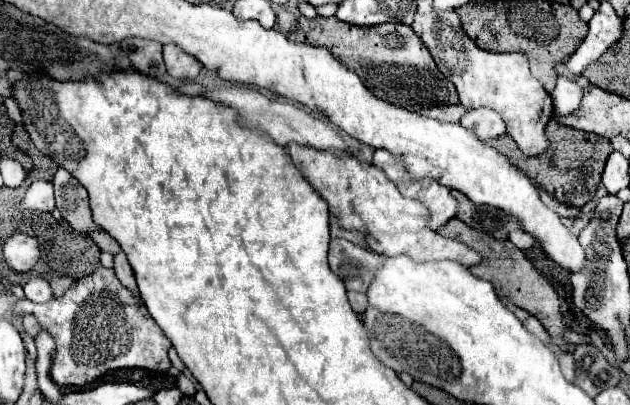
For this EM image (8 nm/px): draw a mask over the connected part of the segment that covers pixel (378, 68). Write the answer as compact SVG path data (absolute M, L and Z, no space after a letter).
M301 16L297 22L297 32L291 34L289 38L301 44L327 48L337 60L345 62L351 70L355 70L363 84L377 98L391 102L395 106L419 112L431 106L459 104L457 88L439 72L431 52L427 50L423 40L419 40L411 26L389 22L373 28L359 28L337 20L335 16L333 18L317 16L313 20Z

